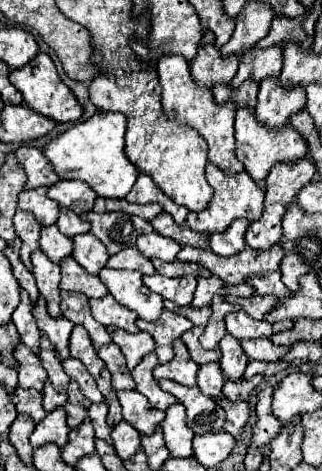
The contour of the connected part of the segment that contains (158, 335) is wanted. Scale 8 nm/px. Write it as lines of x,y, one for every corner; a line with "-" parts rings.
163,311
161,313
161,319
157,323
147,323
143,319
137,319
137,327
141,331
147,331
151,333
151,337
155,339
155,353
159,357
159,363
169,363
175,353
173,353
173,343
177,339
181,339
181,335
193,327
193,323
183,317
183,315
177,315
177,313
171,313
171,311

